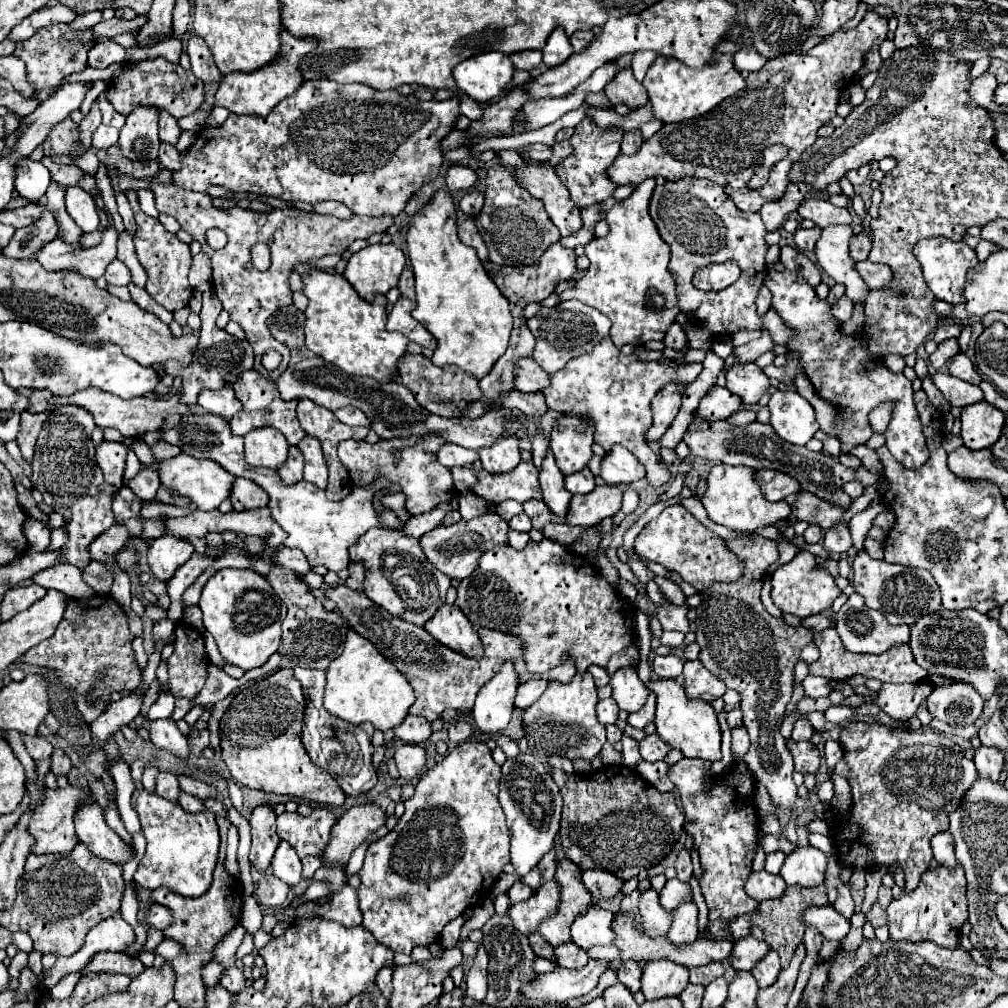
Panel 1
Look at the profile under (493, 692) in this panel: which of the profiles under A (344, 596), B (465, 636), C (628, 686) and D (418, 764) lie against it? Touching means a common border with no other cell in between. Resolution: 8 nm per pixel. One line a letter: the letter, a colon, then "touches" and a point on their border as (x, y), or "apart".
A: touches (495, 674)
B: apart
C: apart
D: apart

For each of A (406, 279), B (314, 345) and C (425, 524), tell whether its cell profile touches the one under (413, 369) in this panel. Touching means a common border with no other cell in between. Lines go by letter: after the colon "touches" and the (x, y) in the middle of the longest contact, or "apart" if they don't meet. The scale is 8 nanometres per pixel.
A: apart
B: touches (398, 360)
C: apart

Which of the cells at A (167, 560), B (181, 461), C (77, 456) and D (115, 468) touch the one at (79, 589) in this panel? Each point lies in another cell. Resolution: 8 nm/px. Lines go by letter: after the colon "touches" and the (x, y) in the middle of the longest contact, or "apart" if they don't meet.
A: apart
B: apart
C: touches (71, 564)
D: apart

